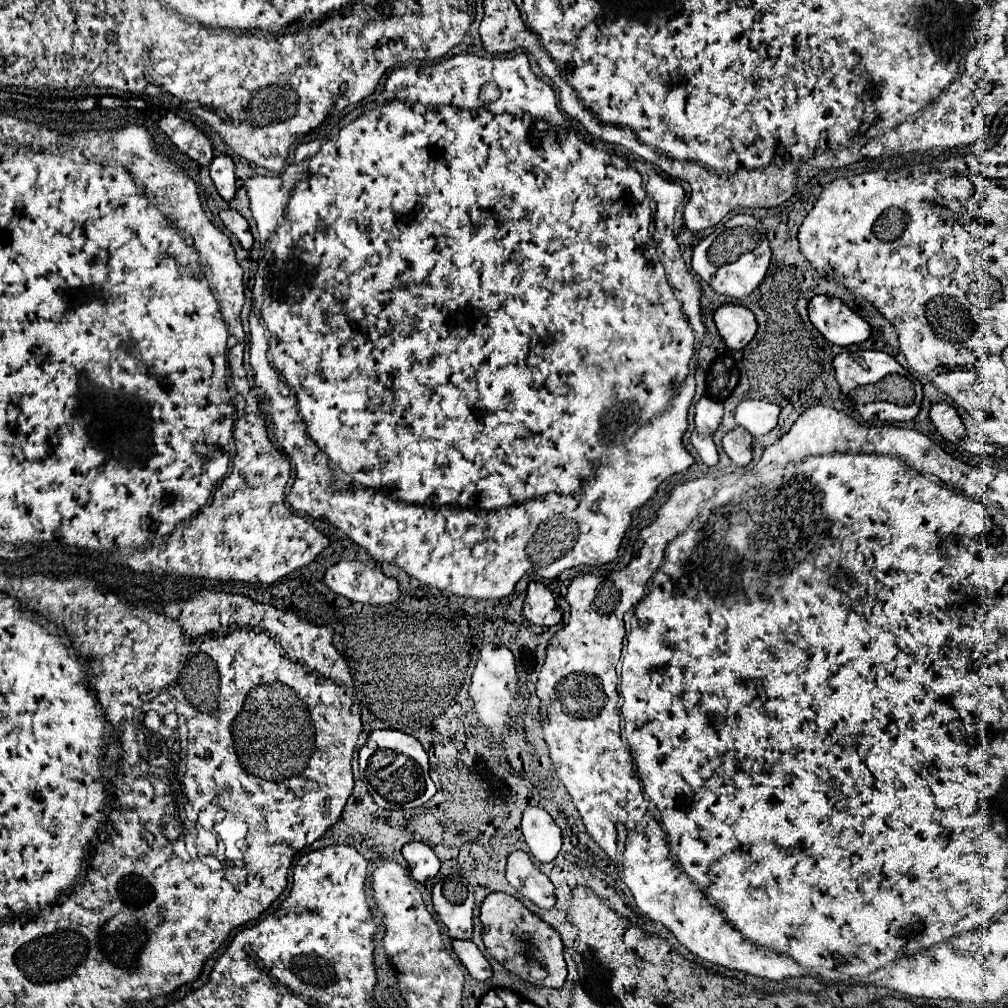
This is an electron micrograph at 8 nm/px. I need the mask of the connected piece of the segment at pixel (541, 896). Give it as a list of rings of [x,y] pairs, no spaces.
[[[522,850],[508,856],[506,880],[540,908],[552,908],[556,904],[554,884],[532,864],[530,856]]]

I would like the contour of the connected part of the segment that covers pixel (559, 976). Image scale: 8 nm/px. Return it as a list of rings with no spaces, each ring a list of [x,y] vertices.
[[[494,892],[494,894],[486,896],[482,906],[480,906],[480,922],[484,926],[482,940],[484,940],[484,946],[486,946],[486,952],[494,960],[498,960],[508,972],[512,972],[518,978],[522,978],[522,980],[532,984],[532,978],[528,976],[526,946],[522,942],[522,936],[528,936],[532,946],[542,952],[544,966],[548,970],[548,978],[540,980],[540,986],[562,988],[562,984],[566,980],[566,962],[564,962],[564,956],[562,956],[560,934],[554,928],[550,928],[544,920],[540,920],[536,914],[532,914],[518,898],[514,898],[510,894],[504,894],[504,892]]]

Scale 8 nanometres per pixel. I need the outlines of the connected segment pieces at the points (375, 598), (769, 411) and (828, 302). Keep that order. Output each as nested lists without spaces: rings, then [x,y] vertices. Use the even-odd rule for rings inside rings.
[[[342,560],[326,570],[324,576],[330,590],[354,602],[390,604],[400,596],[394,578],[384,576],[378,568],[364,566],[358,560]]]
[[[742,400],[736,408],[736,422],[754,438],[768,434],[778,424],[780,406],[766,400]]]
[[[814,296],[808,304],[808,312],[810,322],[818,328],[818,332],[836,346],[862,344],[872,332],[870,324],[860,314],[834,296]]]

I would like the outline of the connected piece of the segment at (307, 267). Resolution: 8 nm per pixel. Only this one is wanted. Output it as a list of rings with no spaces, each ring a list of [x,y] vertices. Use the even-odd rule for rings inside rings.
[[[458,54],[454,58],[448,58],[448,60],[442,60],[442,62],[436,62],[436,64],[424,64],[424,66],[408,66],[408,68],[398,68],[394,70],[394,74],[388,76],[386,80],[386,88],[382,92],[382,96],[386,100],[392,100],[390,104],[384,104],[360,118],[356,118],[354,122],[350,122],[348,126],[344,126],[332,140],[328,140],[324,146],[321,147],[320,140],[313,140],[308,143],[300,144],[295,150],[295,164],[310,159],[310,166],[308,166],[308,174],[298,182],[298,170],[296,166],[288,166],[284,174],[280,176],[254,176],[254,178],[248,178],[244,182],[244,188],[246,188],[246,194],[250,198],[250,212],[252,212],[252,218],[256,220],[256,226],[258,226],[258,234],[260,234],[260,244],[266,244],[268,238],[274,234],[278,222],[282,222],[284,218],[284,212],[288,214],[288,234],[282,236],[278,242],[272,242],[270,248],[272,248],[272,256],[270,256],[270,262],[268,262],[268,276],[266,276],[266,304],[262,306],[262,318],[266,322],[266,328],[270,330],[270,356],[272,356],[272,362],[276,366],[276,370],[286,378],[286,382],[292,386],[288,386],[282,376],[274,370],[274,366],[270,364],[268,360],[268,334],[266,334],[266,328],[262,326],[262,322],[258,320],[256,314],[250,314],[250,366],[254,370],[254,386],[256,388],[262,388],[262,394],[268,394],[264,398],[264,410],[266,414],[272,418],[274,422],[274,428],[276,428],[276,438],[280,440],[284,452],[290,456],[290,460],[294,462],[296,466],[296,480],[292,484],[292,490],[290,490],[290,506],[296,510],[296,512],[304,512],[312,518],[316,518],[318,514],[328,520],[330,524],[334,524],[336,528],[340,528],[344,534],[348,534],[360,548],[364,548],[376,562],[390,562],[390,564],[396,564],[398,568],[402,568],[408,576],[428,584],[428,586],[434,586],[438,590],[448,590],[456,596],[470,596],[470,598],[482,598],[482,600],[490,600],[490,598],[504,598],[504,596],[510,596],[514,592],[514,586],[516,582],[532,568],[532,554],[540,554],[540,566],[548,566],[550,570],[550,578],[556,578],[560,572],[568,570],[568,568],[574,568],[574,566],[598,566],[602,564],[608,564],[608,562],[614,562],[616,556],[618,556],[618,548],[622,544],[622,538],[630,526],[630,520],[632,520],[632,512],[636,508],[640,508],[646,500],[652,498],[652,494],[656,492],[658,484],[662,484],[666,478],[670,478],[672,474],[678,474],[678,472],[684,472],[688,466],[694,464],[694,458],[692,454],[684,448],[682,444],[682,436],[688,428],[688,422],[686,422],[686,414],[688,414],[688,406],[692,402],[692,396],[694,396],[694,384],[690,382],[690,378],[684,382],[684,378],[688,376],[688,362],[690,358],[694,356],[694,332],[696,332],[696,340],[702,342],[704,336],[706,336],[706,326],[702,322],[702,312],[700,312],[700,296],[702,296],[702,288],[700,284],[696,282],[696,278],[688,272],[686,264],[684,264],[684,258],[680,254],[680,248],[678,248],[678,242],[674,238],[674,232],[672,232],[672,224],[674,224],[674,214],[676,214],[676,208],[678,204],[682,202],[684,198],[684,188],[680,184],[676,184],[674,180],[666,180],[664,176],[660,176],[656,170],[648,170],[648,184],[646,184],[646,192],[648,196],[656,202],[656,216],[654,216],[654,240],[650,236],[650,222],[652,222],[652,210],[650,210],[650,200],[642,188],[642,178],[638,174],[636,168],[632,168],[624,158],[616,158],[604,150],[598,150],[586,142],[582,142],[572,130],[564,128],[564,126],[552,126],[552,124],[564,124],[564,114],[560,112],[558,108],[558,102],[556,102],[556,94],[554,90],[544,82],[540,80],[532,68],[530,68],[530,62],[528,62],[528,56],[526,54],[516,54],[516,56],[508,56],[508,58],[478,58],[478,56],[470,56],[470,54]],[[488,82],[494,82],[500,86],[500,98],[492,104],[492,112],[484,110],[482,108],[482,102],[480,102],[480,88],[482,84],[488,84]],[[676,384],[682,384],[680,392],[674,396],[676,392]],[[610,420],[626,420],[628,424],[624,437],[614,438],[614,426],[610,424]],[[630,420],[636,420],[638,422],[638,428],[630,430]],[[324,454],[328,454],[328,458],[346,474],[350,474],[356,482],[360,482],[362,486],[368,486],[368,488],[362,488],[362,490],[356,490],[356,492],[342,492],[336,488],[336,478],[334,478],[334,470],[330,468],[328,460],[324,460]],[[434,504],[454,504],[454,506],[442,506],[442,508],[430,508]]]

